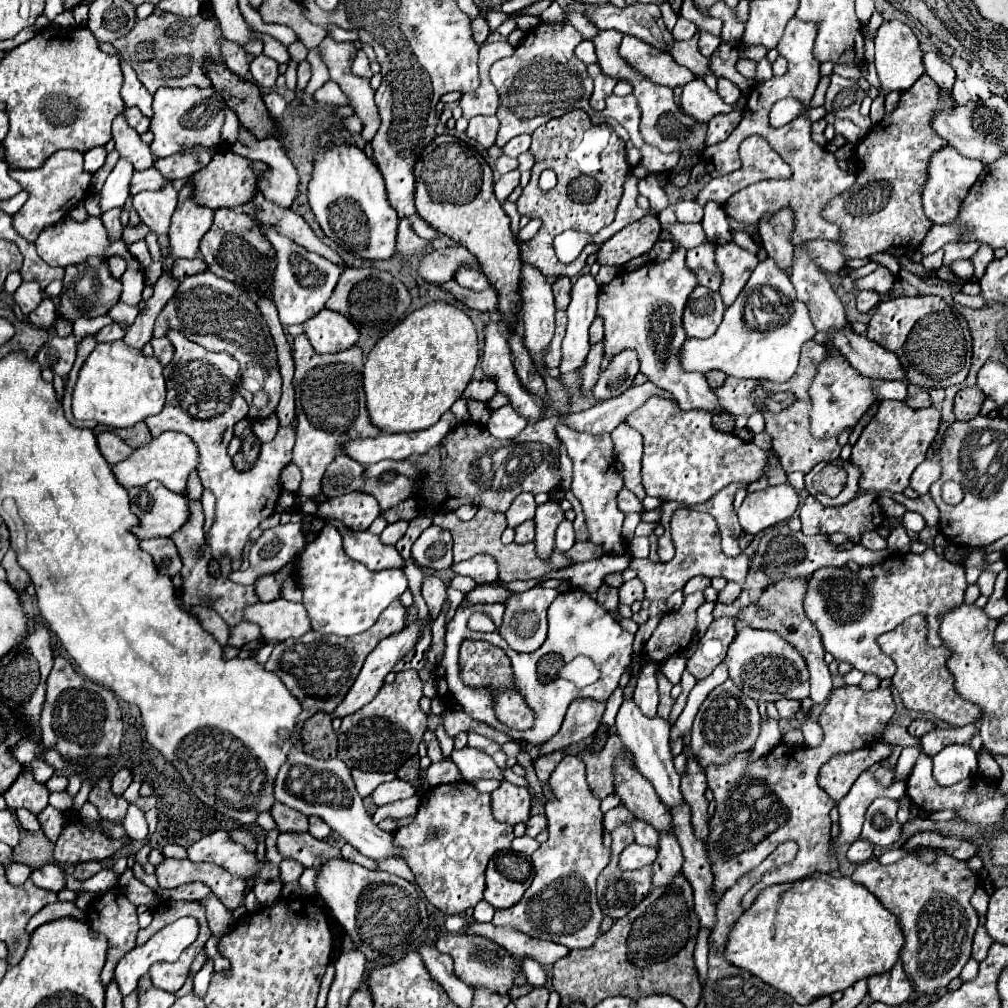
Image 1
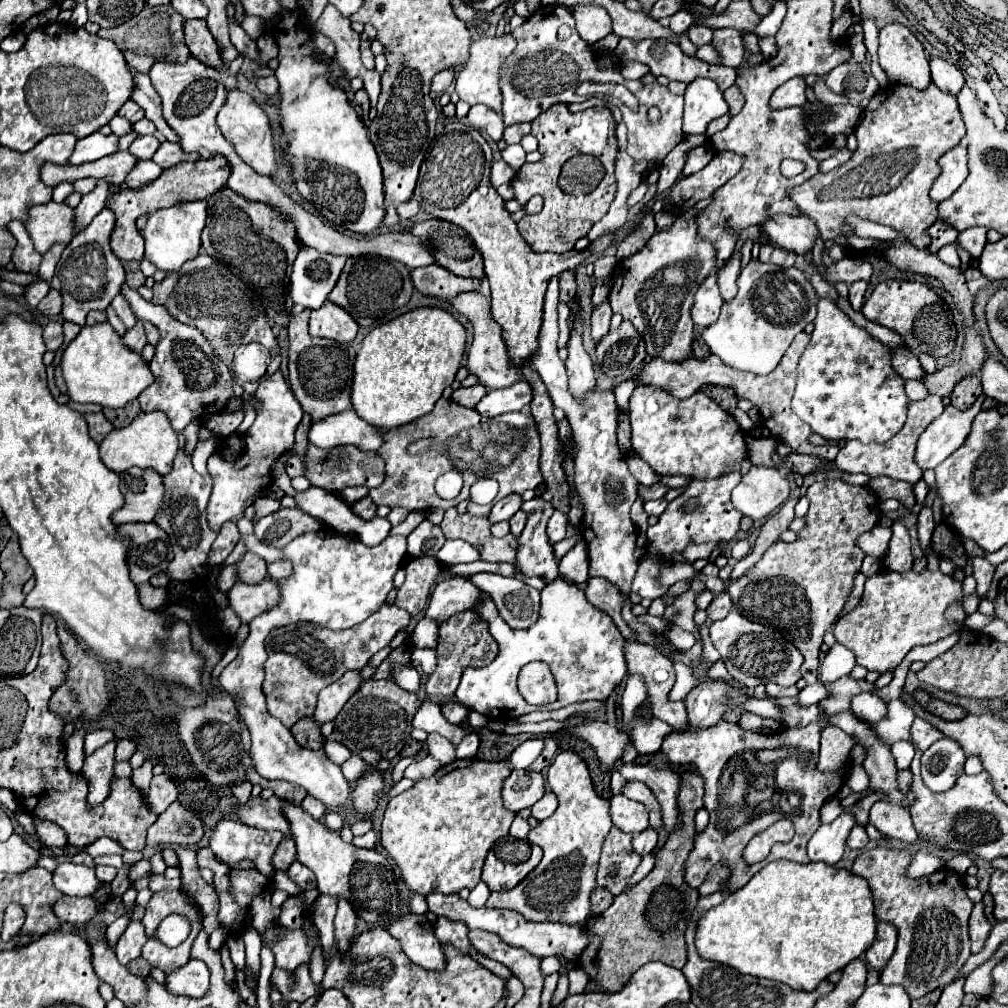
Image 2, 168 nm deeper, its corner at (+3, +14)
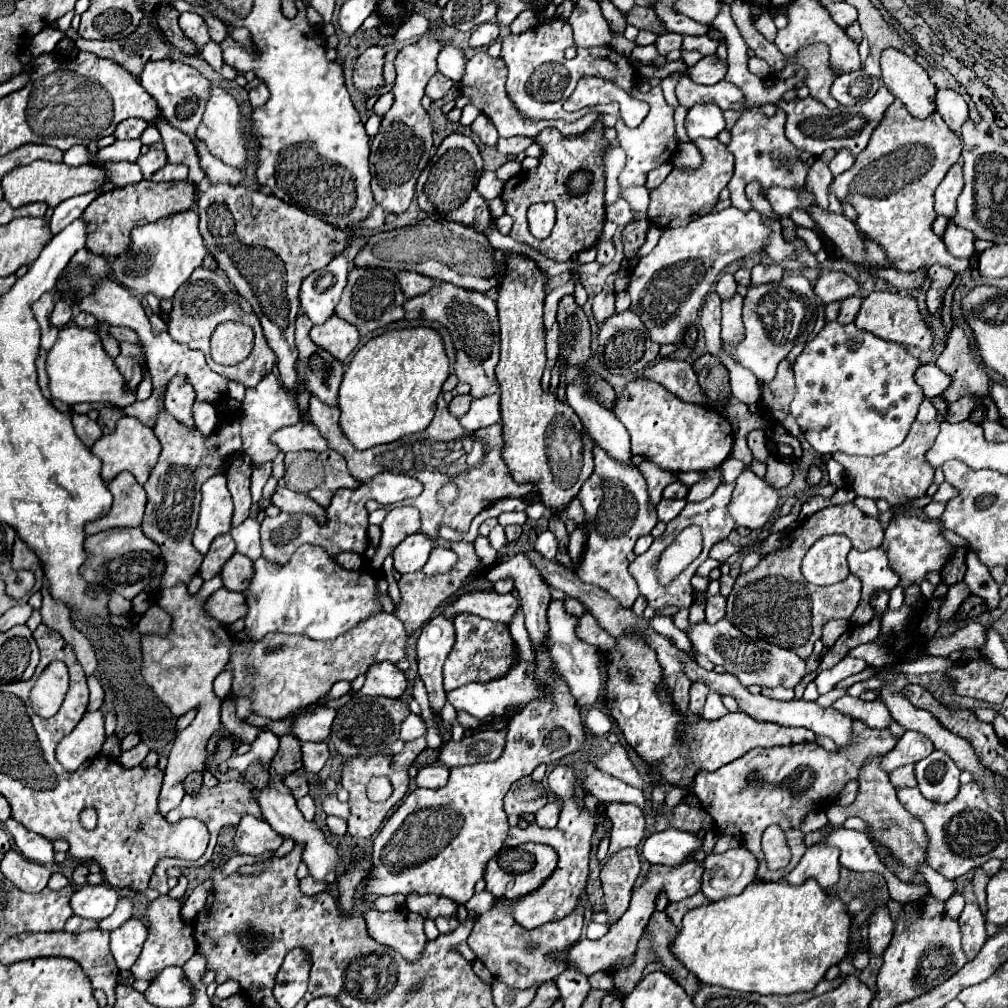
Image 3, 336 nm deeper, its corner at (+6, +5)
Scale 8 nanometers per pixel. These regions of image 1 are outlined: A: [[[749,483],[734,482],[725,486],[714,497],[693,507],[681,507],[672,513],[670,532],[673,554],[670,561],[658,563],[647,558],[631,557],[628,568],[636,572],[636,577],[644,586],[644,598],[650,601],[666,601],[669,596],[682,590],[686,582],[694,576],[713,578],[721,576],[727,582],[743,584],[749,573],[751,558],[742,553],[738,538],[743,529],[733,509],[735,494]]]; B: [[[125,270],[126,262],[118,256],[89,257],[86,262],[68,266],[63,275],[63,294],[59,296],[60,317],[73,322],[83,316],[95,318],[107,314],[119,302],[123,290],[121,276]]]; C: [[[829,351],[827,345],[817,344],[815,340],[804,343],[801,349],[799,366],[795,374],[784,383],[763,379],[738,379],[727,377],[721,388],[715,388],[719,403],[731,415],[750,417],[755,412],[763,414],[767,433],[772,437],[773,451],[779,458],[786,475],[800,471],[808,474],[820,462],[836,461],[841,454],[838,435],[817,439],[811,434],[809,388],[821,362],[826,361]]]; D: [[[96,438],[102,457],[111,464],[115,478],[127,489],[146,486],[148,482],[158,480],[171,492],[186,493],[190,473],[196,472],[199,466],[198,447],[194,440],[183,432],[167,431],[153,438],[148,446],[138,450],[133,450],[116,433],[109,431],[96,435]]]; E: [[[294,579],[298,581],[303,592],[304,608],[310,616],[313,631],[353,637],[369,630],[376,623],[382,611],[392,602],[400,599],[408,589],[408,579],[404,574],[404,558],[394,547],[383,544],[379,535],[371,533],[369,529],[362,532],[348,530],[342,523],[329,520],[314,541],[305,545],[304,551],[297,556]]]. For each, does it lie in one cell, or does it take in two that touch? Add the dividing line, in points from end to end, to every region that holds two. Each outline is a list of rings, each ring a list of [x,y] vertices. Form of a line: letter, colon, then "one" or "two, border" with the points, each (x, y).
A: two, border (692, 508), (706, 511), (714, 519), (718, 526), (720, 547), (729, 556), (741, 553)
B: two, border (106, 258), (104, 262), (109, 273), (114, 278), (120, 279)
C: one
D: two, border (134, 450), (128, 457), (112, 467)
E: two, border (327, 522), (341, 534), (343, 551), (349, 557), (372, 570), (391, 566), (402, 569)

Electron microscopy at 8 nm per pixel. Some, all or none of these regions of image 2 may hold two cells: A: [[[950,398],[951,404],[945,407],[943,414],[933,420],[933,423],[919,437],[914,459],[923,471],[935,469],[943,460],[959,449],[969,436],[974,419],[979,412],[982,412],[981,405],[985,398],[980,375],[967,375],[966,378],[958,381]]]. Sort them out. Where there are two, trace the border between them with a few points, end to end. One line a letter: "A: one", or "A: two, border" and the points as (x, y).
A: two, border (982, 395), (966, 409), (958, 409), (950, 404)

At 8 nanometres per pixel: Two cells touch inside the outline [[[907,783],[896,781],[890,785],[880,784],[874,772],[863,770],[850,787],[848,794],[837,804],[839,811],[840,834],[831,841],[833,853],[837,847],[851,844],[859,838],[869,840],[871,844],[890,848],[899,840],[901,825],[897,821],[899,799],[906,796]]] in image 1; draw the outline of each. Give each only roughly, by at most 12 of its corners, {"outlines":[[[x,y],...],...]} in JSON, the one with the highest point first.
{"outlines":[[[863,770],[837,804],[837,847],[859,840],[866,809],[874,799],[906,796],[907,783],[880,784]],[[874,799],[860,838],[890,848],[900,837],[899,800]]]}

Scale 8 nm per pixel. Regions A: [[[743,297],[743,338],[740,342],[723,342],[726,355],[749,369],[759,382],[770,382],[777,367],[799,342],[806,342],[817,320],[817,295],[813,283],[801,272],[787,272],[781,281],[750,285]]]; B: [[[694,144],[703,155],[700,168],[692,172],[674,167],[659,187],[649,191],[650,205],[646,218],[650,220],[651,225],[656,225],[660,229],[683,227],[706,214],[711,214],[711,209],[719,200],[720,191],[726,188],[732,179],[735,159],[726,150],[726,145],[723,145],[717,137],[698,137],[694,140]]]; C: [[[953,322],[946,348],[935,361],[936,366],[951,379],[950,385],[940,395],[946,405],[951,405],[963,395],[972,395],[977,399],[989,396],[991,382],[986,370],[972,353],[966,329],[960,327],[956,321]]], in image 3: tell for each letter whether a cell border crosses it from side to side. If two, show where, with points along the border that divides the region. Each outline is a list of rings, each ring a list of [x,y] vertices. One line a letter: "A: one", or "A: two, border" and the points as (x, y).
A: one
B: one
C: one

